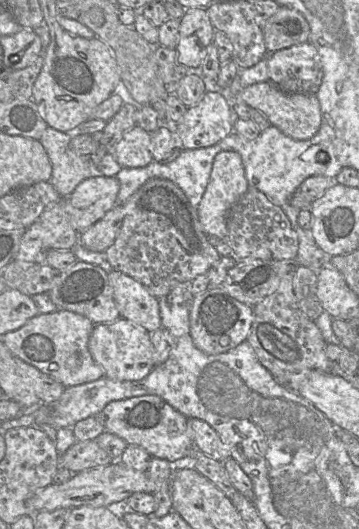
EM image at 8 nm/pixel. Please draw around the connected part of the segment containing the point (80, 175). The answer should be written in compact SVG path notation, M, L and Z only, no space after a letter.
M49 126L40 138L40 143L43 145L52 165L52 175L49 182L62 197L68 197L85 179L99 175L92 158L90 158L91 156L76 154L70 148L70 141L71 135L57 131Z

